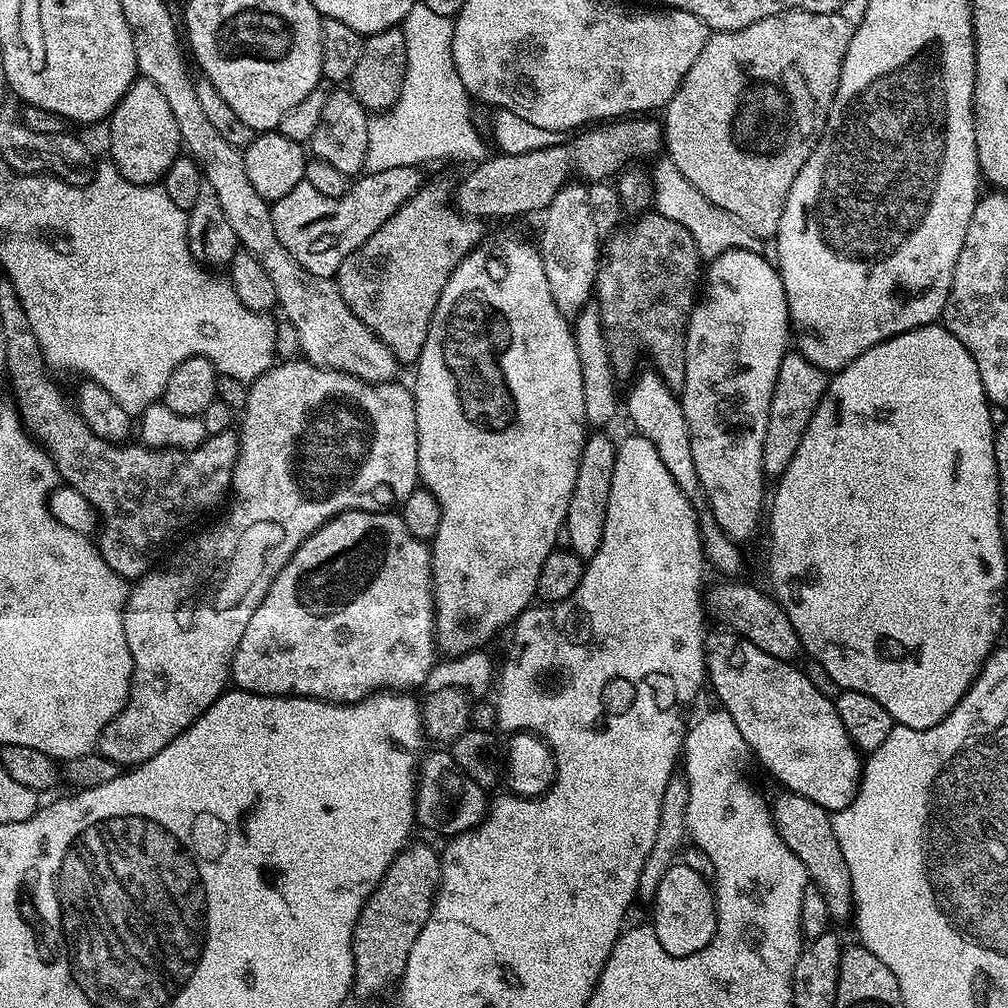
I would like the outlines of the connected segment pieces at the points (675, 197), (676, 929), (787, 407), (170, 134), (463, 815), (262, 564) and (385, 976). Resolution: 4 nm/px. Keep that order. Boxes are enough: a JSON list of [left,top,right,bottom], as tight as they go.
[[652,158,763,259],[654,862,716,956],[764,350,829,478],[106,78,182,185],[416,751,489,838],[98,358,420,766],[352,843,441,996]]

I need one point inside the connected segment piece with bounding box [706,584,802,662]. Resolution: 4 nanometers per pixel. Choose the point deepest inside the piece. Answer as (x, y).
(748, 611)

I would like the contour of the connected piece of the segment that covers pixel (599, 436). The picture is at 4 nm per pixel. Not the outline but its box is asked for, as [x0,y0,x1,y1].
[564,430,617,558]

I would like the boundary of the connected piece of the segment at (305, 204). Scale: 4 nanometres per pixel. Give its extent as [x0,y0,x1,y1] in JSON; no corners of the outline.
[271,166,420,277]

